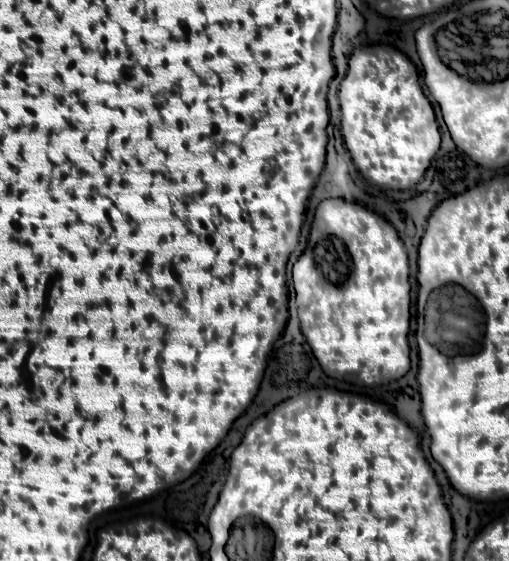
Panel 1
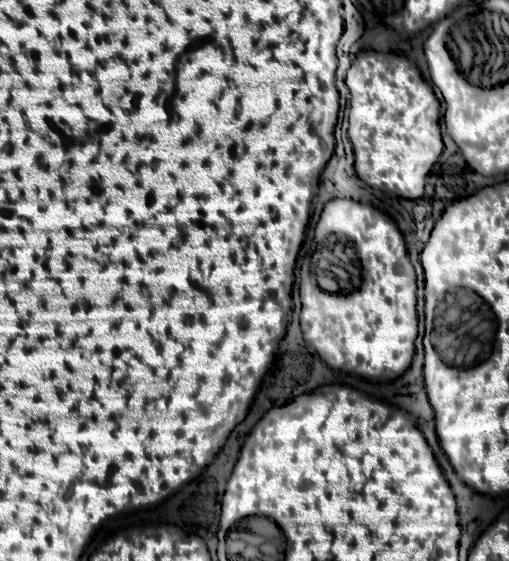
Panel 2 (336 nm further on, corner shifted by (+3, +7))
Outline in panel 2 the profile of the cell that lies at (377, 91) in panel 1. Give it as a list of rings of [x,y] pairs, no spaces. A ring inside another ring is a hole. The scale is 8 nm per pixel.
[[[361,52],[353,66],[347,70],[345,84],[351,90],[349,108],[349,138],[355,150],[355,172],[357,176],[383,192],[417,200],[423,196],[425,178],[431,166],[439,160],[443,152],[441,128],[439,128],[439,100],[433,88],[423,80],[419,68],[399,54],[383,52]]]

